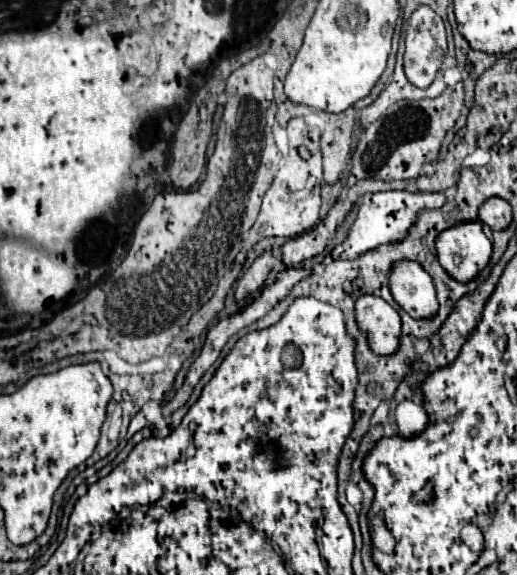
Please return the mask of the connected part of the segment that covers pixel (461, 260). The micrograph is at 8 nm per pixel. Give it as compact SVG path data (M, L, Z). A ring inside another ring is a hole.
M461 223L437 237L439 263L459 283L473 281L487 267L491 251L479 223Z

